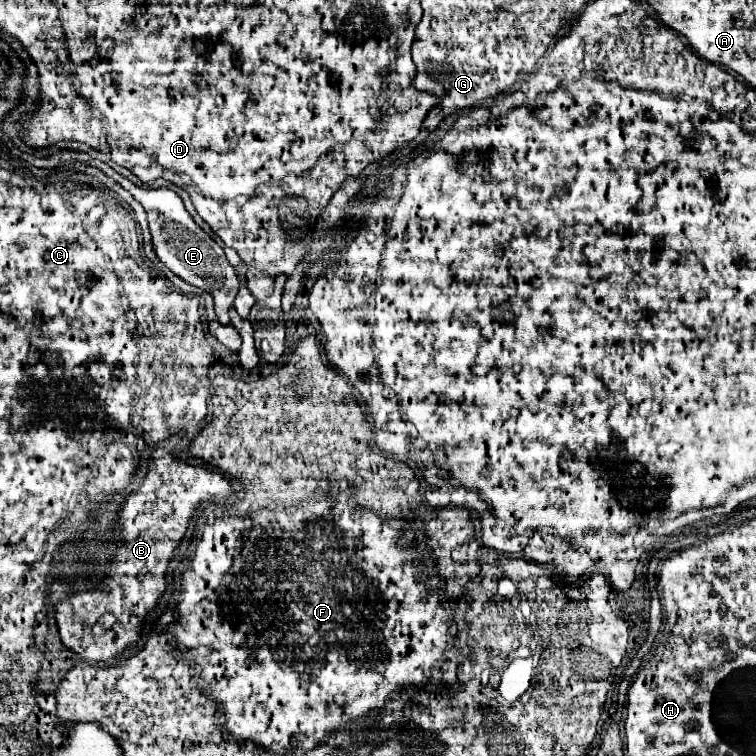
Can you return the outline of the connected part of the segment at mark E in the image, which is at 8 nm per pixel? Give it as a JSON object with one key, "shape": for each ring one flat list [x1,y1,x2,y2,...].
{"shape":[[130,186,130,194,142,204,148,214,148,226,152,234,152,246,156,256,164,266,168,266,174,274,178,274,184,282,202,288,212,294,216,304,218,322,228,324,228,308,232,308,232,300,240,288,238,276,234,268,228,264,224,250,208,236,188,214,182,198,170,188,148,188,148,186]]}

